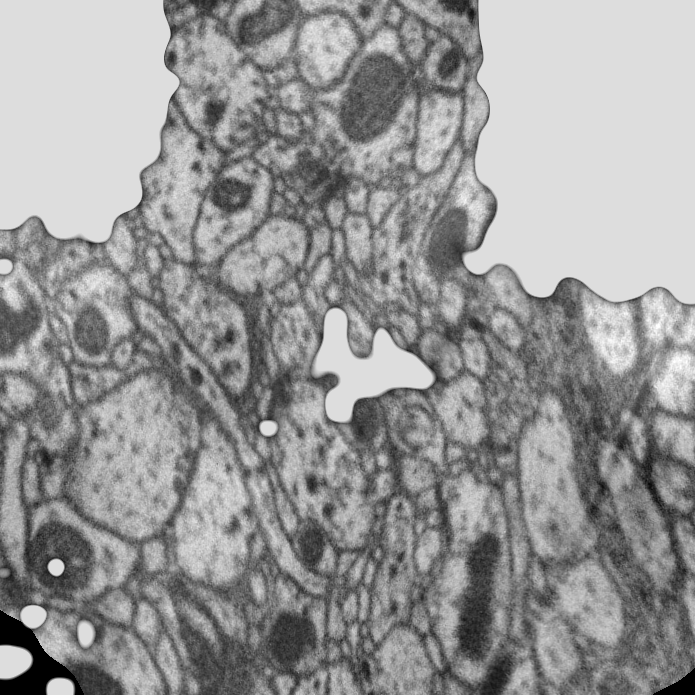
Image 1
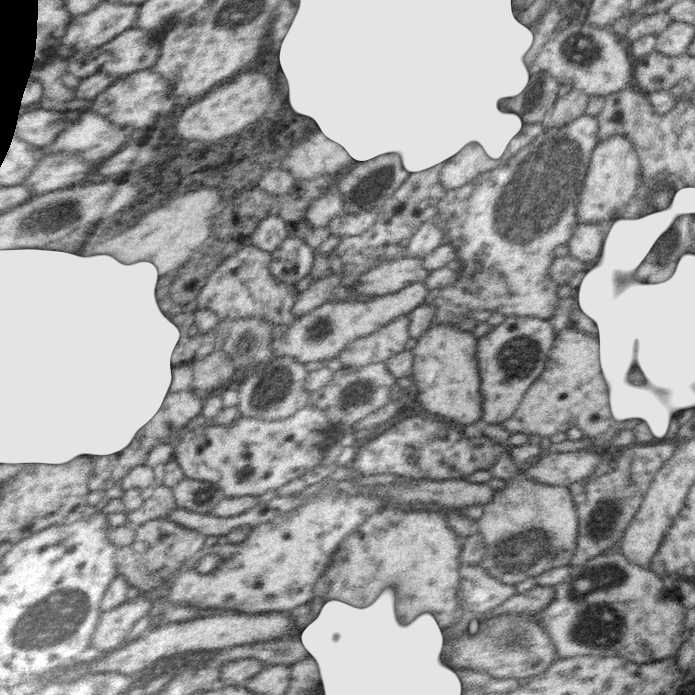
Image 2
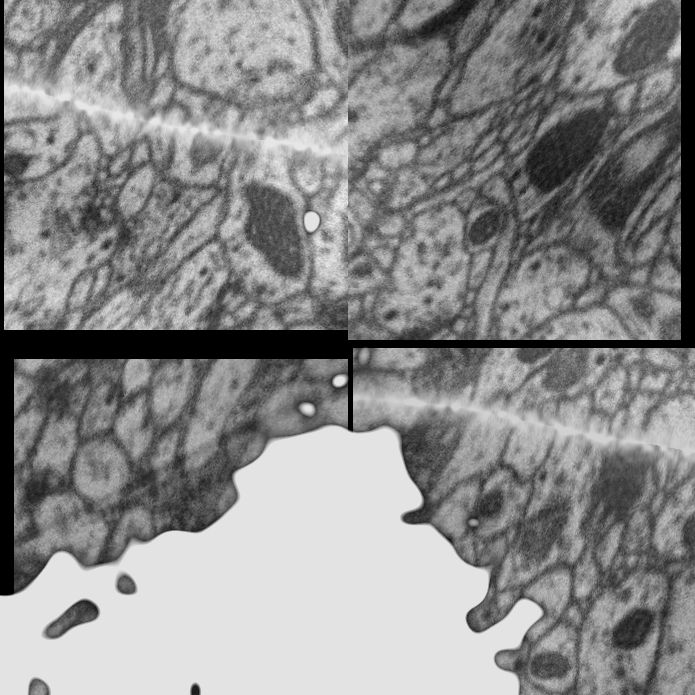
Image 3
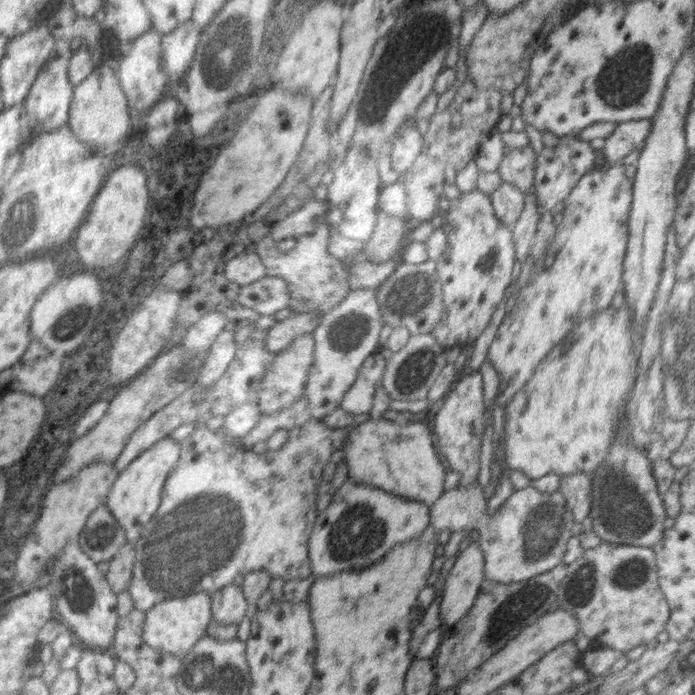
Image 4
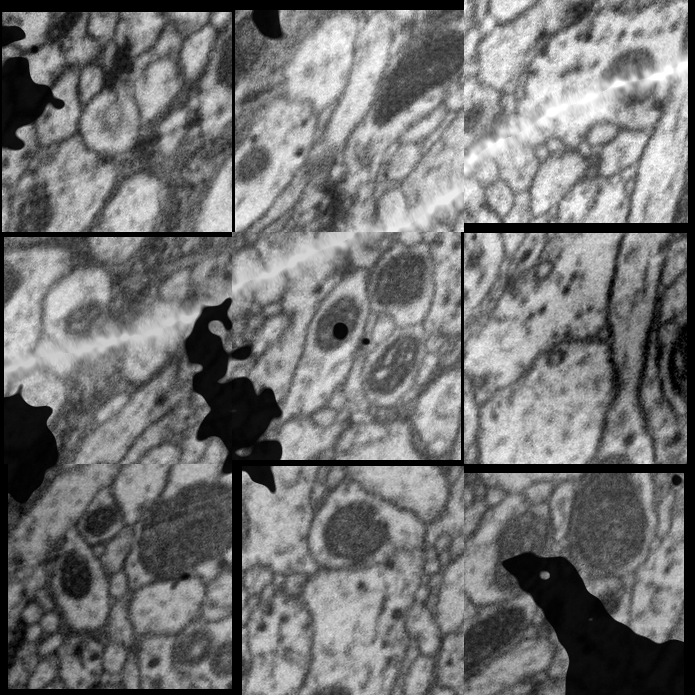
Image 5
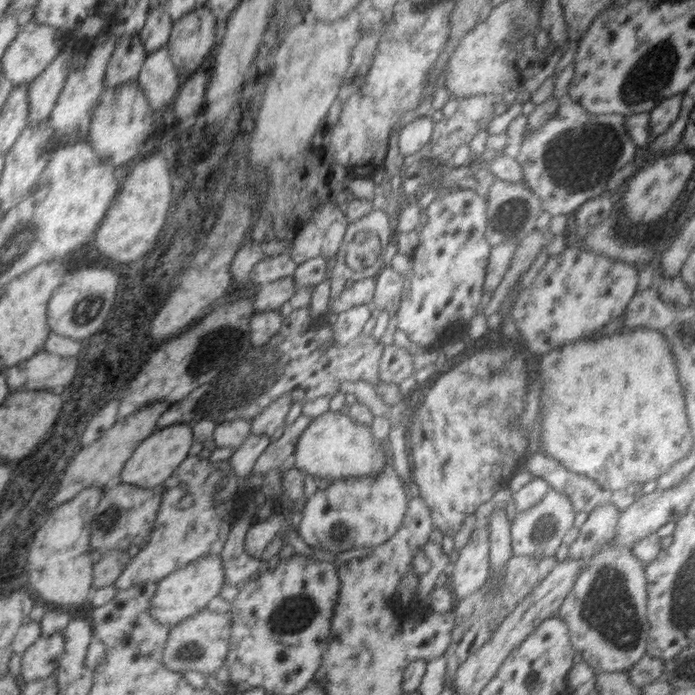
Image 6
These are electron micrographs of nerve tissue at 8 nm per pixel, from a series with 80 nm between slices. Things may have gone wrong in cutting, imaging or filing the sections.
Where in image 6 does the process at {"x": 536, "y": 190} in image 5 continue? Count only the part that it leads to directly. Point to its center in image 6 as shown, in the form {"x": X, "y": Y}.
{"x": 569, "y": 163}

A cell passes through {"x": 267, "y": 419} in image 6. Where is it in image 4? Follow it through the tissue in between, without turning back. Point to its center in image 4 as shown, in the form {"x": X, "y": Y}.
{"x": 285, "y": 380}

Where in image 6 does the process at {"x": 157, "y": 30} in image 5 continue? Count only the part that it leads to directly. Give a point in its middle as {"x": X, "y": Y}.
{"x": 156, "y": 33}

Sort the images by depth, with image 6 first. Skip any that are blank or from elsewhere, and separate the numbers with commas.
6, 3, 1, 2, 4, 5

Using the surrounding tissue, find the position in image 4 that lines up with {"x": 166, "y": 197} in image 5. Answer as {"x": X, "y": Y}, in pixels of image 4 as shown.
{"x": 155, "y": 193}

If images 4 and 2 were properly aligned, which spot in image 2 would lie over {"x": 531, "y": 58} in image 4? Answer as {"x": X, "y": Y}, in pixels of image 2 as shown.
{"x": 50, "y": 523}

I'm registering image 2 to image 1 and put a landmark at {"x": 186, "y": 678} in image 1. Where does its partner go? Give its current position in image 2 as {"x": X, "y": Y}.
{"x": 171, "y": 679}

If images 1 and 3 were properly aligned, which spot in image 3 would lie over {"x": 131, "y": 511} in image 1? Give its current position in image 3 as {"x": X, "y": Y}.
{"x": 597, "y": 335}

